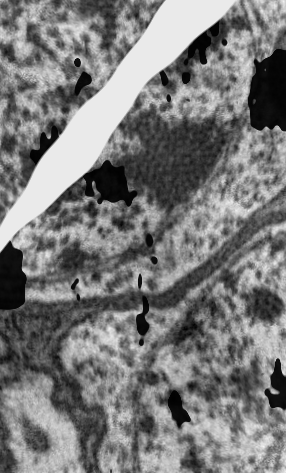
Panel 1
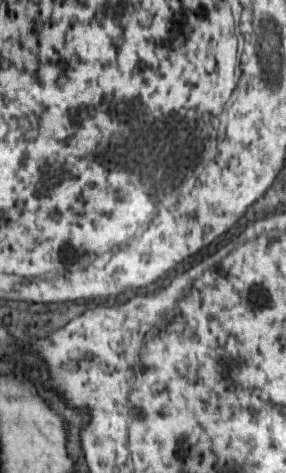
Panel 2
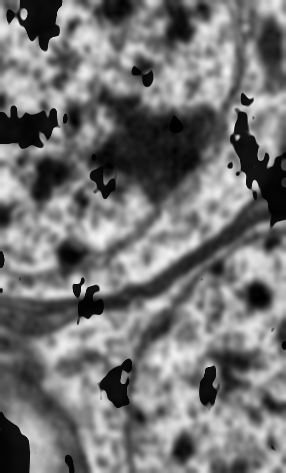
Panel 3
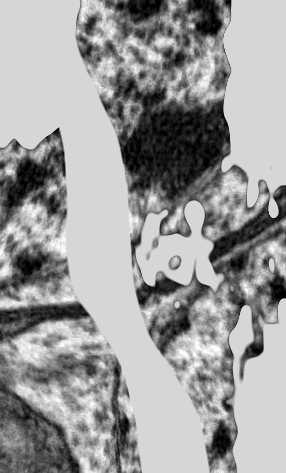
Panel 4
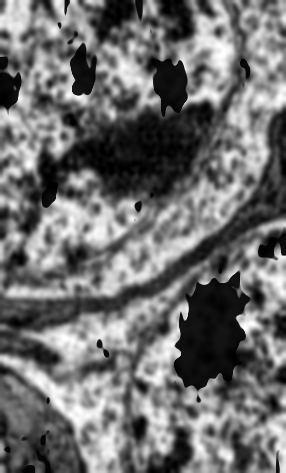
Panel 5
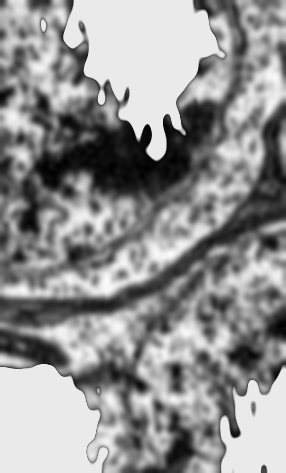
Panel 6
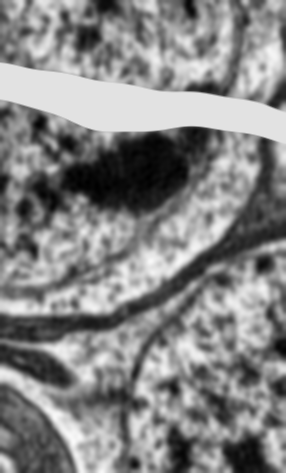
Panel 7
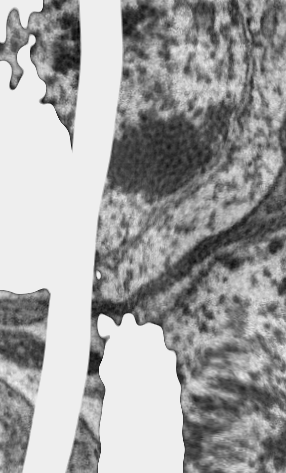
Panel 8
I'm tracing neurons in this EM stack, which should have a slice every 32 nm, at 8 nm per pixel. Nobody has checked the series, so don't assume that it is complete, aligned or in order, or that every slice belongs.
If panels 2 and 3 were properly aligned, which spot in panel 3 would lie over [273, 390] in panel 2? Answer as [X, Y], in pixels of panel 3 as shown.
[273, 390]

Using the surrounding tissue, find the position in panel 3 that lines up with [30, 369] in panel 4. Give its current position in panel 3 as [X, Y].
[61, 363]

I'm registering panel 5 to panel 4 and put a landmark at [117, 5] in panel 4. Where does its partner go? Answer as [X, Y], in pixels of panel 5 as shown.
[94, 10]

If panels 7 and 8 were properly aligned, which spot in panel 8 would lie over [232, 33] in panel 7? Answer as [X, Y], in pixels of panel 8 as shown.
[246, 56]

